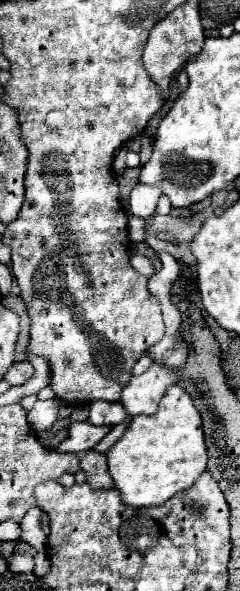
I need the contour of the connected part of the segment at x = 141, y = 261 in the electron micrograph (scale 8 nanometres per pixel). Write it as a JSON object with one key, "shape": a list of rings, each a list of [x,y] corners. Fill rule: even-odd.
{"shape":[[[133,252],[131,262],[133,262],[133,268],[135,268],[139,274],[145,274],[145,276],[153,276],[153,274],[155,274],[155,266],[153,266],[151,260],[149,260],[147,256],[143,256],[143,254]]]}

